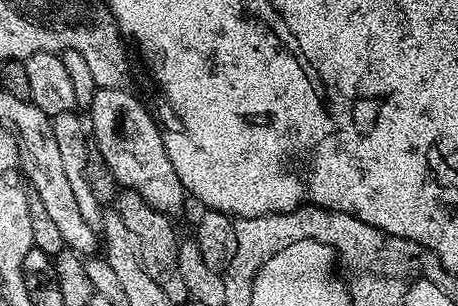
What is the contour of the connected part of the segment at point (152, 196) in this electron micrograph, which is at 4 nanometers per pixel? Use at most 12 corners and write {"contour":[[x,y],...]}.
{"contour":[[100,87],[92,143],[119,188],[178,217],[188,200],[157,118]]}

